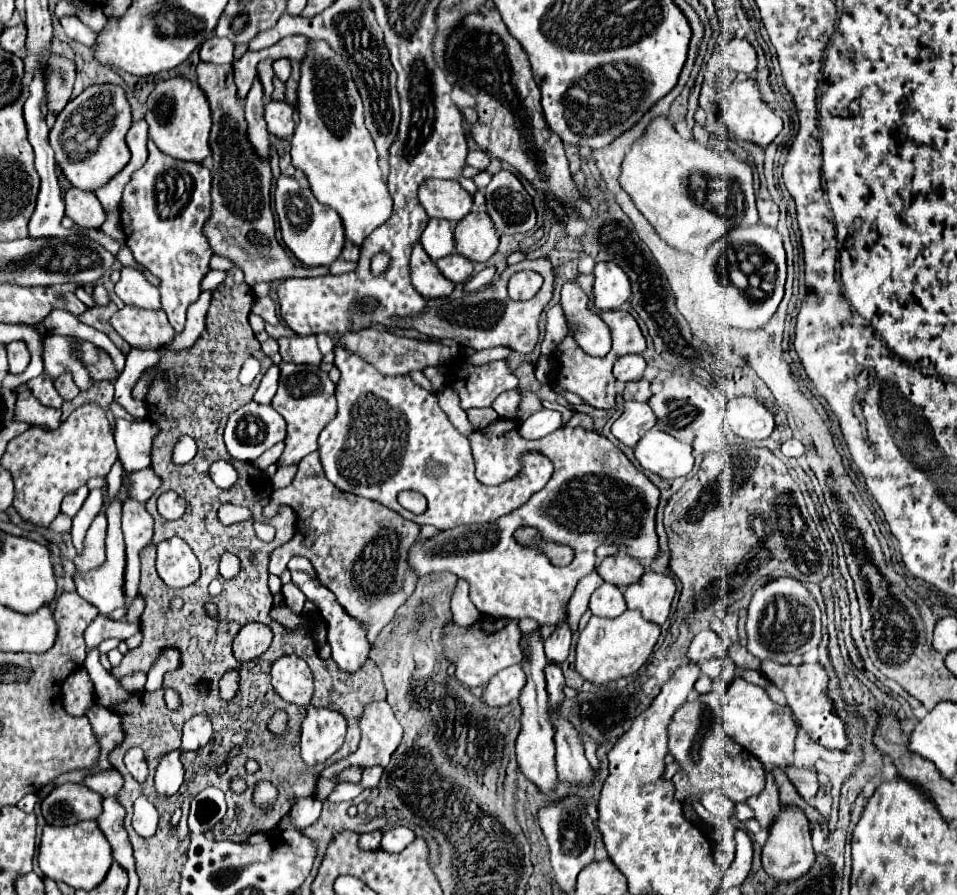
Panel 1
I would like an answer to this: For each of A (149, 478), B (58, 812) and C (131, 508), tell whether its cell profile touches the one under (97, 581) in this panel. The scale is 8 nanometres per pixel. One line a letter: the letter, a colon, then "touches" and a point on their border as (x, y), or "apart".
A: touches (117, 496)
B: apart
C: touches (124, 553)

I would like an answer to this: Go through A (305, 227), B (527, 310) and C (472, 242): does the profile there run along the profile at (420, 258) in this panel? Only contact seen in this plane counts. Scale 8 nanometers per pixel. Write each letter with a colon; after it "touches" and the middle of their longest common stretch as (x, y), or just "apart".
A: apart
B: touches (437, 298)
C: apart

